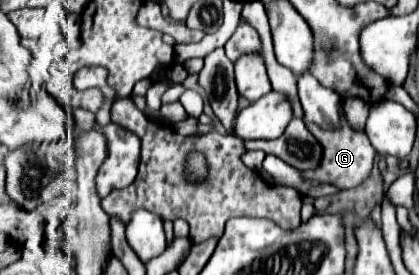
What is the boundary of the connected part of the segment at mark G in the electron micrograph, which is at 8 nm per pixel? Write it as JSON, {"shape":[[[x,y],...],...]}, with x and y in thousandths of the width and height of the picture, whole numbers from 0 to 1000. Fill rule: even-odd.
{"shape":[[[823,433],[809,476],[771,476],[747,455],[733,462],[761,505],[761,520],[771,520],[771,607],[761,607],[761,622],[723,622],[723,636],[742,636],[742,651],[761,651],[766,665],[800,673],[804,687],[847,687],[881,644],[895,585],[895,542],[885,535],[871,484],[842,476]]]}

